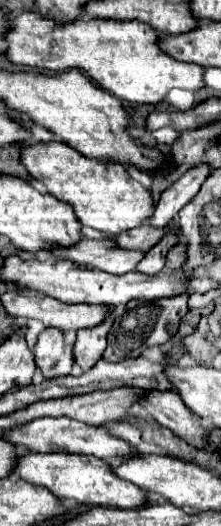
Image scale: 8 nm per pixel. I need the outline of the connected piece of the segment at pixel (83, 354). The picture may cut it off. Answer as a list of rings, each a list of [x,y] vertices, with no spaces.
[[[110,307],[110,319],[106,319],[106,323],[78,331],[74,343],[74,359],[82,367],[82,371],[92,369],[98,363],[98,359],[102,359],[102,353],[106,349],[106,335],[112,327],[112,317],[114,307]]]

